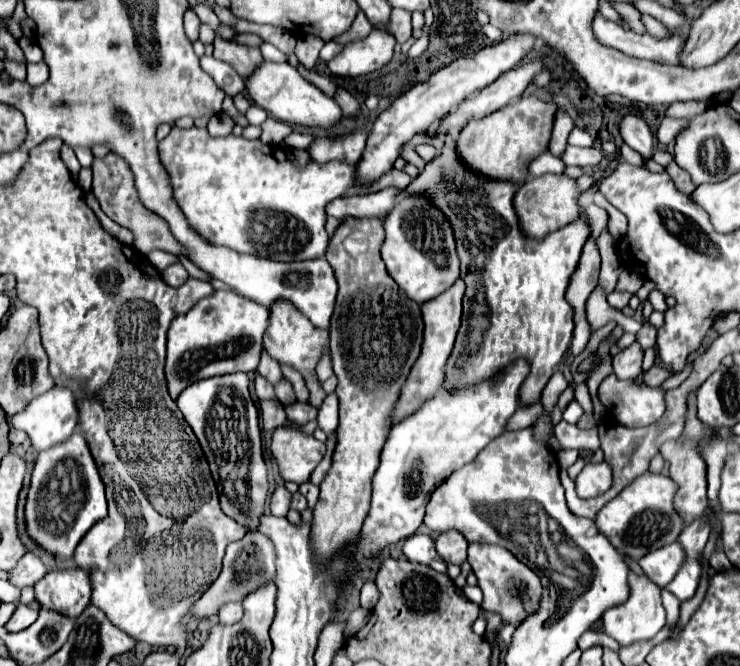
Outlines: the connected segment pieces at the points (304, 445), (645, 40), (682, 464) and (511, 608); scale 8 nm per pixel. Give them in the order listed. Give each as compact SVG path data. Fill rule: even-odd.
M280 426L272 434L272 454L284 480L292 480L296 484L308 482L314 468L320 464L324 452L326 444L298 430Z
M600 14L594 16L592 28L594 28L596 38L608 48L616 48L634 58L680 66L680 52L686 42L686 38L682 38L682 36L670 34L670 36L658 40L658 38L650 36L648 32L636 34L628 28L622 28L620 24L610 22Z
M678 440L664 442L660 454L670 462L670 478L678 484L674 494L674 510L686 526L696 518L702 518L708 508L706 498L706 468L704 460L696 456L692 444L680 444Z
M470 544L468 546L468 562L478 576L478 584L484 592L484 600L480 608L488 614L500 614L504 624L520 626L528 616L536 614L542 598L542 582L540 576L526 564L522 564L512 552L506 548L496 548L492 544Z

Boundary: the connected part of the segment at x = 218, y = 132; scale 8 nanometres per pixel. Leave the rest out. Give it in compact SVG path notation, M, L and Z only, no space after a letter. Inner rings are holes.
M220 112L220 116L214 116L208 122L210 136L228 136L228 134L232 134L232 128L234 128L234 120L224 112Z

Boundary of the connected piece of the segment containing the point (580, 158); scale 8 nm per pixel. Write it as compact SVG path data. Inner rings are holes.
M568 146L566 152L562 154L562 160L566 166L598 166L602 160L602 150L600 148L576 148Z

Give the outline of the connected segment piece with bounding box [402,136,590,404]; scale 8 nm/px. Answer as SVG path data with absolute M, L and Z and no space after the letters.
M450 136L444 142L442 152L426 162L424 170L402 190L404 196L420 196L430 200L450 222L454 238L456 238L456 252L460 256L460 278L466 284L464 292L464 314L462 326L448 360L446 380L452 384L468 384L468 380L484 380L484 376L492 376L498 372L508 360L528 356L532 364L532 374L524 380L524 388L520 388L520 400L524 404L532 404L540 398L540 390L546 386L550 376L554 374L558 362L566 354L572 330L574 330L574 308L566 300L566 288L570 278L578 266L580 252L584 242L590 236L590 224L586 216L566 224L558 232L546 234L542 240L530 238L522 232L518 214L514 210L514 196L520 184L510 180L494 180L488 176L478 174L472 170L458 154L456 140Z

